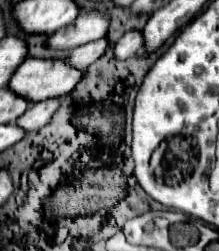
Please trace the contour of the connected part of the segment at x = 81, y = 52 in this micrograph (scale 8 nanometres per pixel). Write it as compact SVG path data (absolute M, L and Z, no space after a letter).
M102 37L100 41L92 41L90 45L80 45L76 47L70 55L68 55L68 65L72 65L74 69L78 71L84 71L88 69L88 65L92 65L108 47L108 39Z

